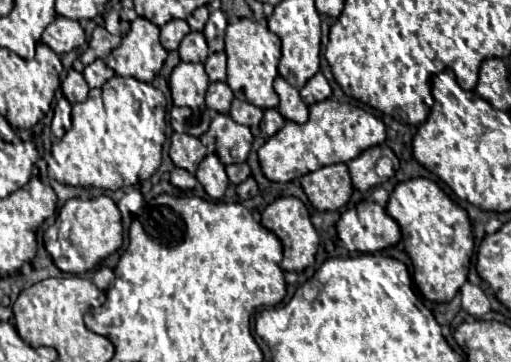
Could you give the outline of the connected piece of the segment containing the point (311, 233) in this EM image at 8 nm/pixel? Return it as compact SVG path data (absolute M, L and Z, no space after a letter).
M287 196L287 198L277 198L275 202L271 202L261 214L261 224L273 234L277 234L277 238L283 244L283 260L279 264L283 270L303 272L315 262L315 252L319 248L319 234L309 220L309 212L305 204L299 198Z

